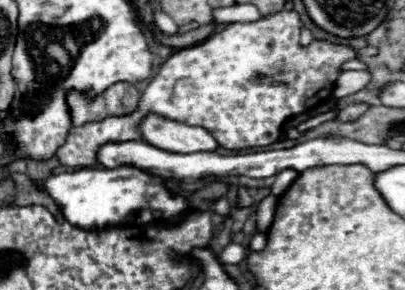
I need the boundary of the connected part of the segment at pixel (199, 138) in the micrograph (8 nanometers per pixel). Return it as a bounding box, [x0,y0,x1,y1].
[139,114,217,154]

